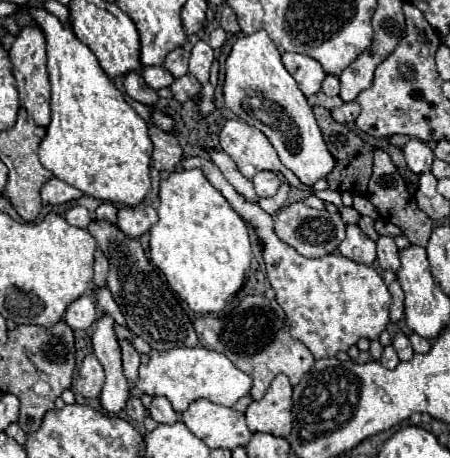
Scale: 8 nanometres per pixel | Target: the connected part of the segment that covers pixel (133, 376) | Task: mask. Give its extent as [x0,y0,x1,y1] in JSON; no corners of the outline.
[121,340,139,384]

